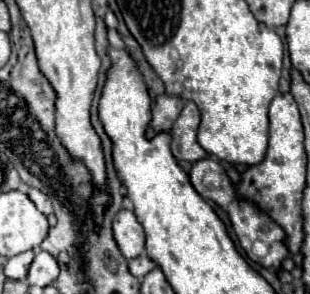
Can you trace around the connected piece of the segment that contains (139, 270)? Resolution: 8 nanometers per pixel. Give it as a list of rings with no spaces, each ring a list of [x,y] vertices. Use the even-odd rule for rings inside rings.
[[[145,252],[139,254],[137,258],[129,260],[127,264],[129,264],[129,272],[131,272],[135,278],[143,278],[147,272],[151,272],[151,270],[157,266]]]

